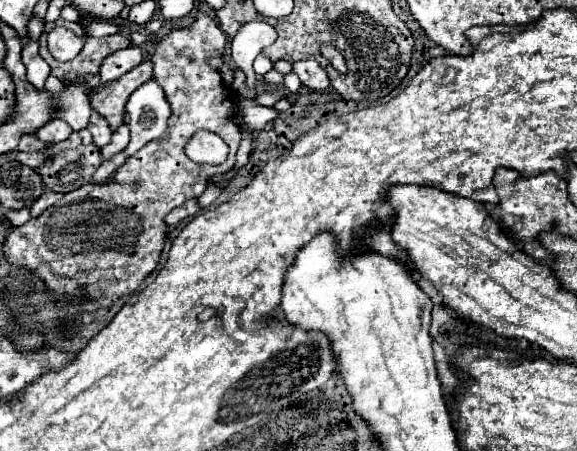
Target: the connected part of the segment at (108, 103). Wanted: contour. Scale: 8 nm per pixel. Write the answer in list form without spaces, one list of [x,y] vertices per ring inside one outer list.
[[[147,59],[141,65],[137,65],[135,69],[127,71],[125,75],[121,75],[119,79],[109,81],[103,87],[97,87],[91,93],[91,105],[93,105],[93,109],[107,119],[107,123],[111,125],[111,129],[119,127],[123,123],[125,103],[127,103],[129,95],[139,85],[143,85],[145,81],[149,81],[151,75],[153,75],[151,59]]]

